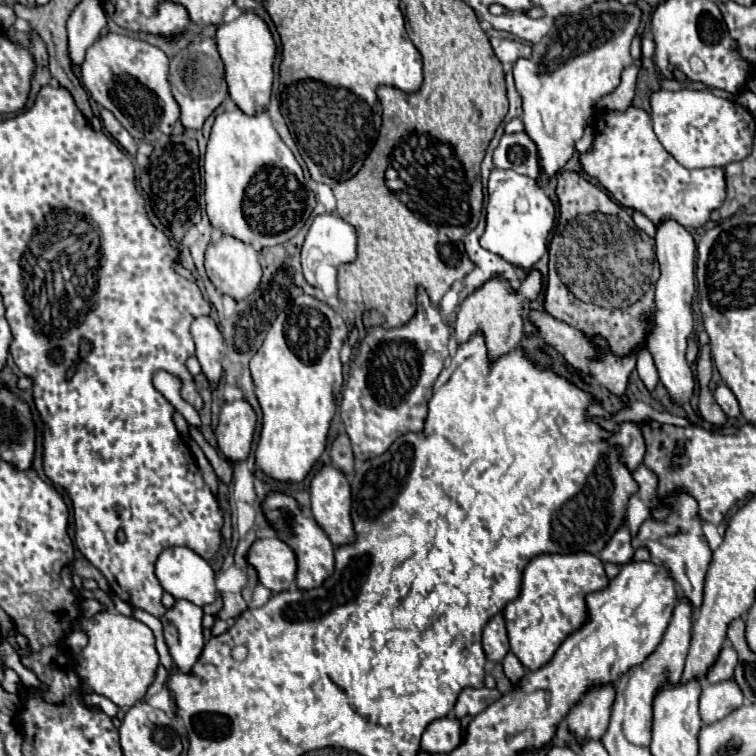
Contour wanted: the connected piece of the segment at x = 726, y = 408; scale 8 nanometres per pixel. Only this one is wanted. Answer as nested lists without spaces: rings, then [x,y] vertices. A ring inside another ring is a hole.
[[[719,384],[713,396],[715,396],[717,404],[721,406],[721,410],[727,414],[727,418],[737,418],[737,416],[741,414],[741,410],[739,410],[739,402],[737,402],[735,394],[733,394],[725,384]]]

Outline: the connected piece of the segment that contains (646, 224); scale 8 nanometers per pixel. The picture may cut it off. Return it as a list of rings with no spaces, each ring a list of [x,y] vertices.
[[[629,208],[629,212],[631,212],[633,222],[635,222],[643,232],[647,232],[649,236],[653,236],[653,234],[655,234],[655,224],[653,224],[645,214],[641,214],[639,210],[633,210],[633,208]]]

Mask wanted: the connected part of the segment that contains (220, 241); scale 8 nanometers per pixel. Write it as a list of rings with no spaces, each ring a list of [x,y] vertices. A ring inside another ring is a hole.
[[[231,236],[217,238],[215,244],[211,244],[205,252],[205,270],[209,280],[215,284],[215,288],[221,294],[233,296],[237,302],[249,298],[261,282],[261,266],[257,260],[257,252],[251,244],[243,244],[241,240],[235,240]]]

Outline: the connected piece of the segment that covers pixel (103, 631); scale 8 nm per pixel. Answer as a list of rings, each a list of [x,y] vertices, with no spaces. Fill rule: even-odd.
[[[103,610],[103,612],[95,614],[93,618],[81,618],[81,622],[77,624],[77,630],[85,632],[87,638],[89,638],[87,646],[83,648],[83,652],[75,660],[75,670],[77,670],[79,678],[93,692],[107,696],[117,706],[133,706],[137,700],[143,700],[147,686],[153,682],[155,670],[159,666],[159,656],[157,656],[157,650],[155,650],[153,632],[141,620],[135,620],[133,616],[123,616],[123,614],[113,612],[113,610]]]

